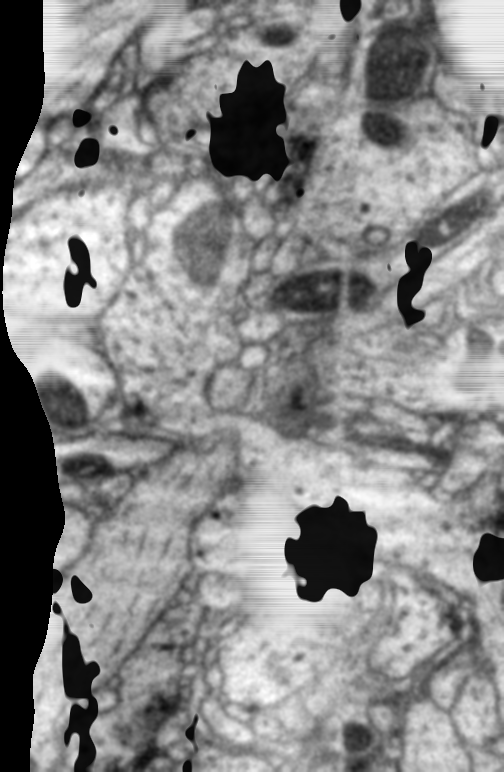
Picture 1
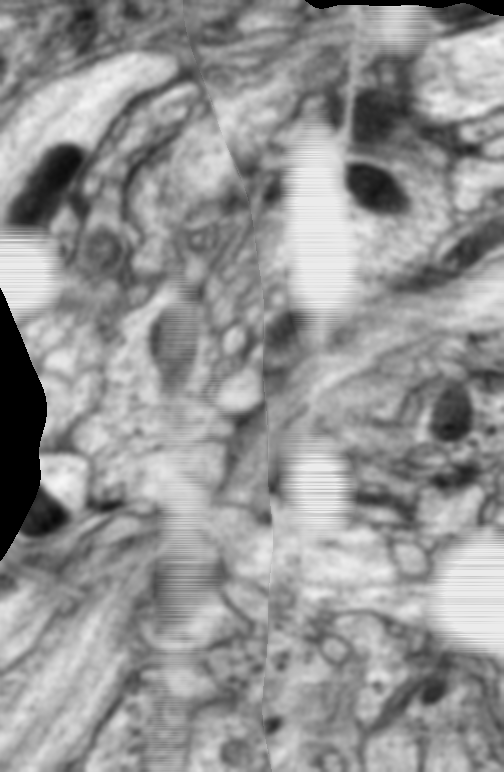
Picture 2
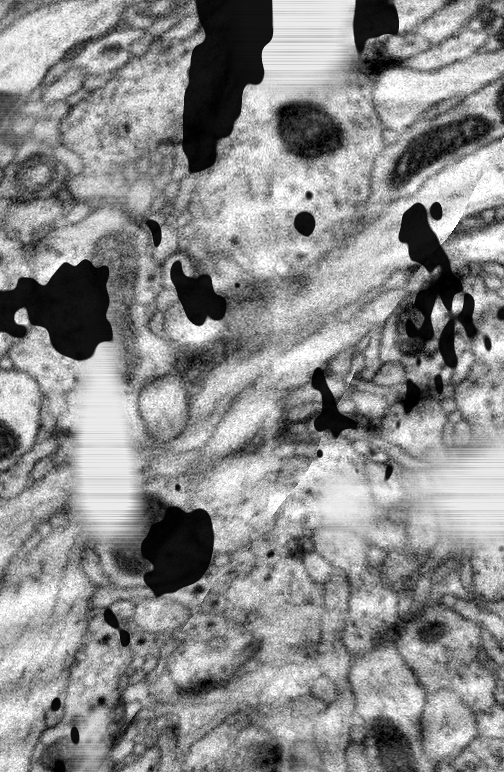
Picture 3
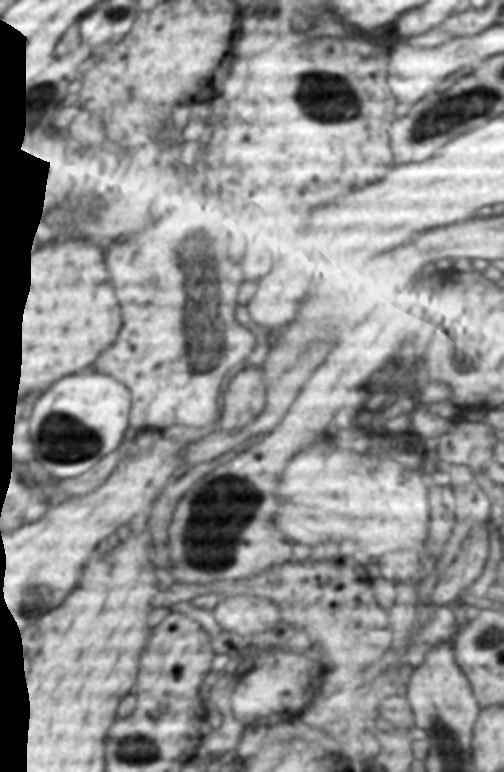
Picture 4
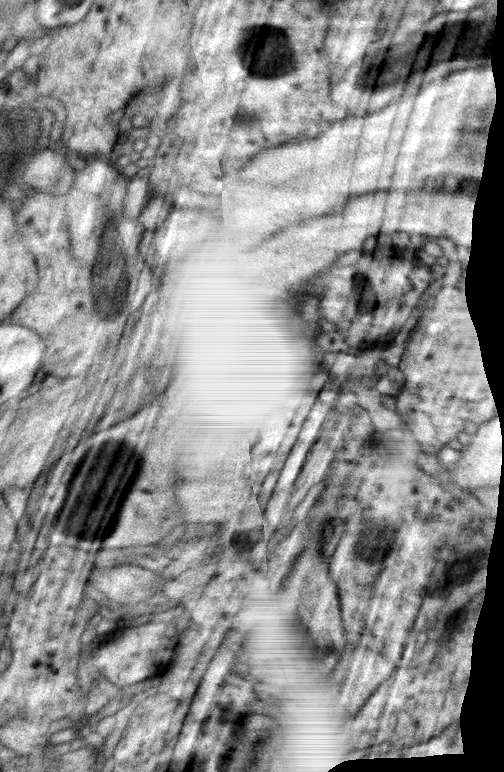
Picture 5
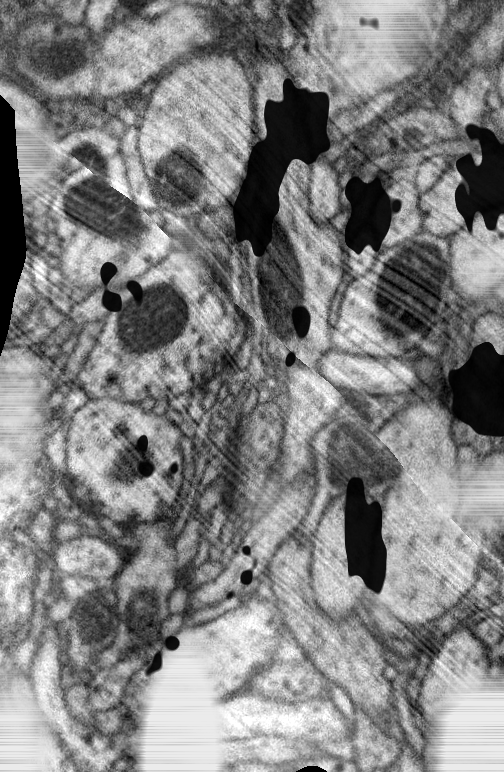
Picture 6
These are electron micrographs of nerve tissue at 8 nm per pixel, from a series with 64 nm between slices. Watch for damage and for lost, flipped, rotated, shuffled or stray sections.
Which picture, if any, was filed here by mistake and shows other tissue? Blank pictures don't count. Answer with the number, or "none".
6

